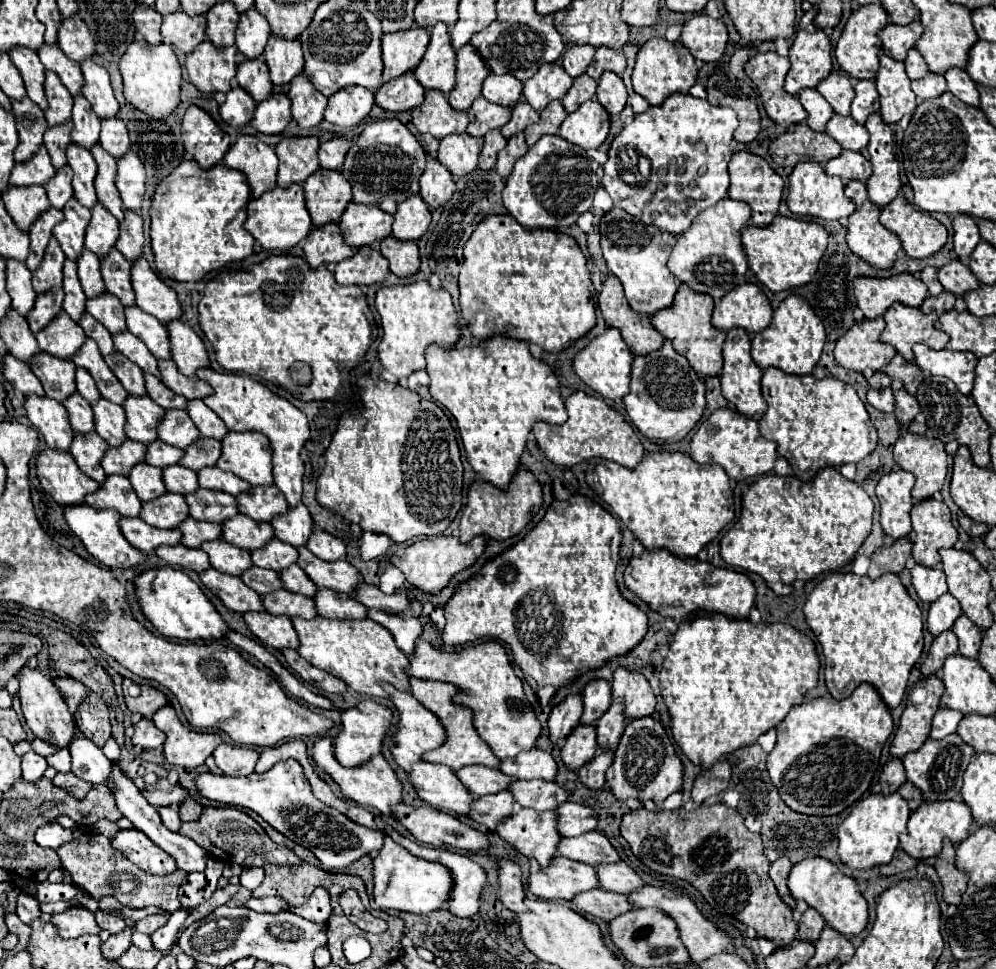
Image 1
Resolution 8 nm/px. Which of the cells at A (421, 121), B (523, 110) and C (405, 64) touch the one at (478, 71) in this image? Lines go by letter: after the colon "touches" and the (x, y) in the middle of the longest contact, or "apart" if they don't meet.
A: touches (455, 108)
B: apart
C: apart

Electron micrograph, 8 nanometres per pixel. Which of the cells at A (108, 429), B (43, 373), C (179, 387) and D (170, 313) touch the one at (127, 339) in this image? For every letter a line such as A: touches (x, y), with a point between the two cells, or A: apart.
A: apart
B: apart
C: touches (158, 369)
D: apart

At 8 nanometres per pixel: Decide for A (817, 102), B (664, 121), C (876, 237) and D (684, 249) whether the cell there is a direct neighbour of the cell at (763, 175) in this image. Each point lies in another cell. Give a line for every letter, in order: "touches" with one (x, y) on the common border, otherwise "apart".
A: apart
B: touches (728, 174)
C: apart
D: touches (745, 203)

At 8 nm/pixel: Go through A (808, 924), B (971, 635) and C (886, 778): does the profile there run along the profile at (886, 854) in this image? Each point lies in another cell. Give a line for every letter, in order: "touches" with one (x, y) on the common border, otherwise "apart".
A: apart
B: apart
C: touches (889, 794)

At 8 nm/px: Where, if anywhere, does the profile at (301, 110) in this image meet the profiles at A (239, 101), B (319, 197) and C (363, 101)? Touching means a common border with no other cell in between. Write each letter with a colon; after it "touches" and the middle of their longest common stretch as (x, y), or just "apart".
A: apart
B: apart
C: touches (325, 108)

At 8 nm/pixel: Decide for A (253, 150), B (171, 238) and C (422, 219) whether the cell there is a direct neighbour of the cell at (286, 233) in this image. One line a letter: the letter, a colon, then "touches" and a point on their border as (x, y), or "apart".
A: touches (264, 193)
B: touches (245, 220)
C: apart

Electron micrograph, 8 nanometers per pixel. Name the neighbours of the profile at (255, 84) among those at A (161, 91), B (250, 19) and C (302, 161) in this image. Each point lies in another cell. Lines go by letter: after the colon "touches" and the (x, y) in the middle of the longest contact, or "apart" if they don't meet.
A: apart
B: touches (254, 58)
C: apart

